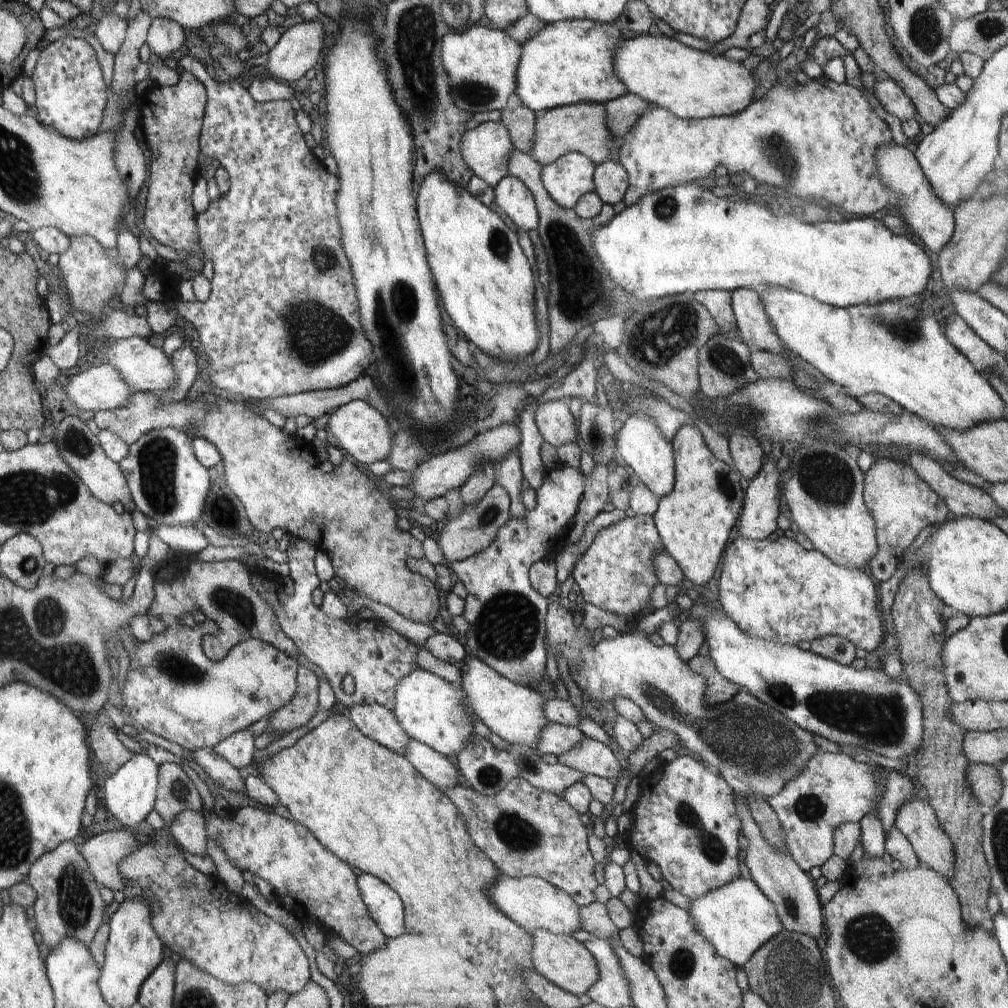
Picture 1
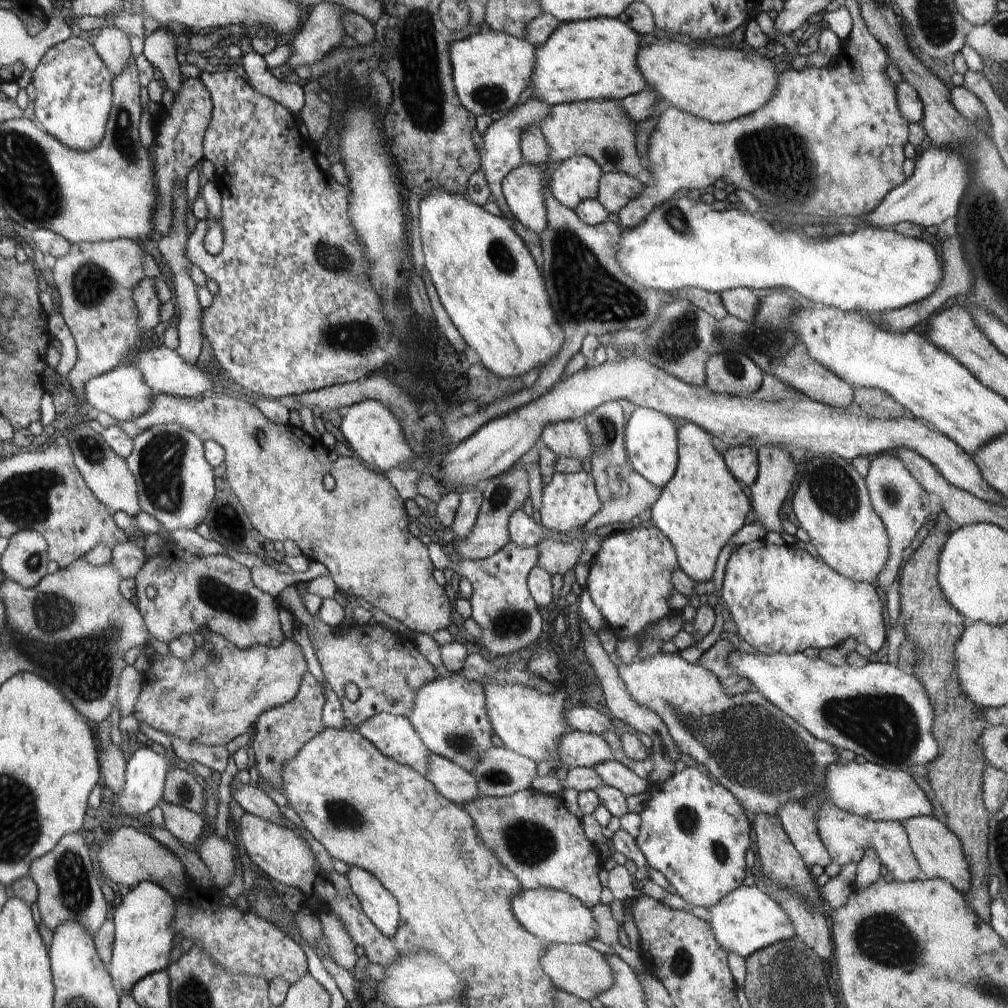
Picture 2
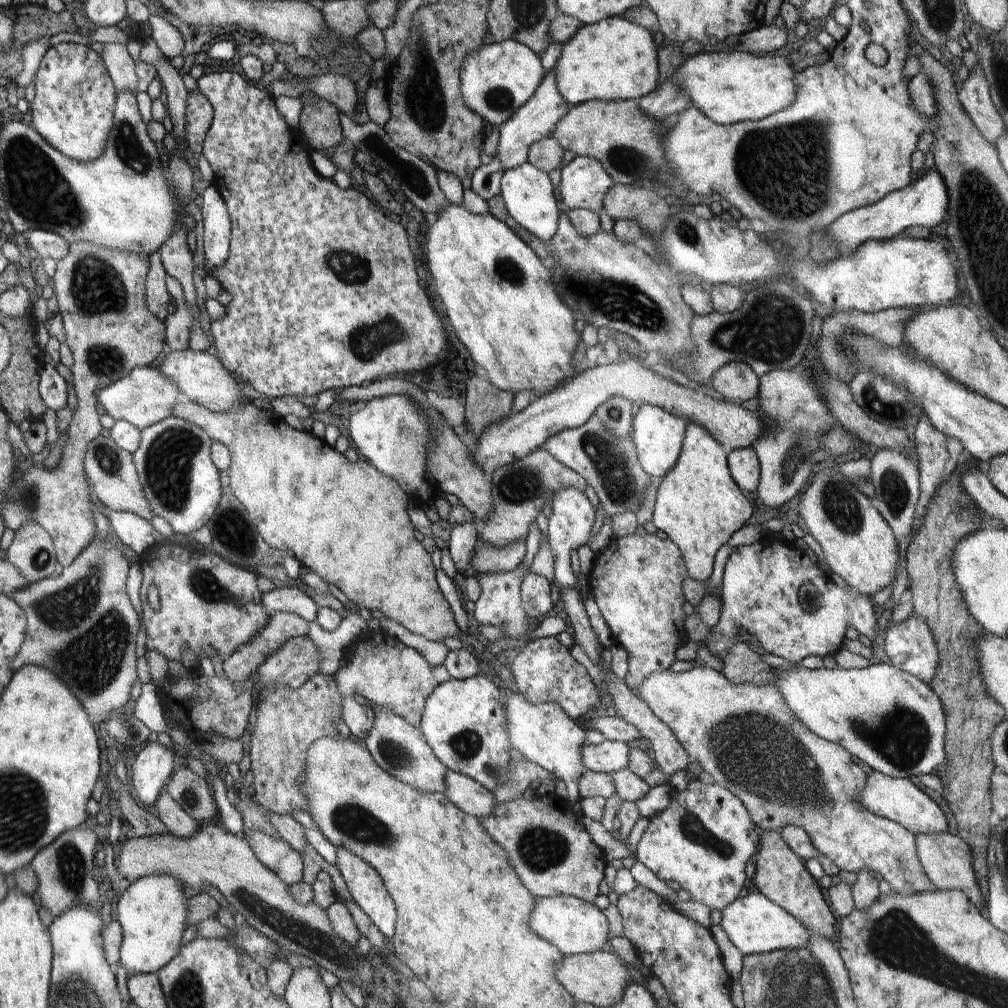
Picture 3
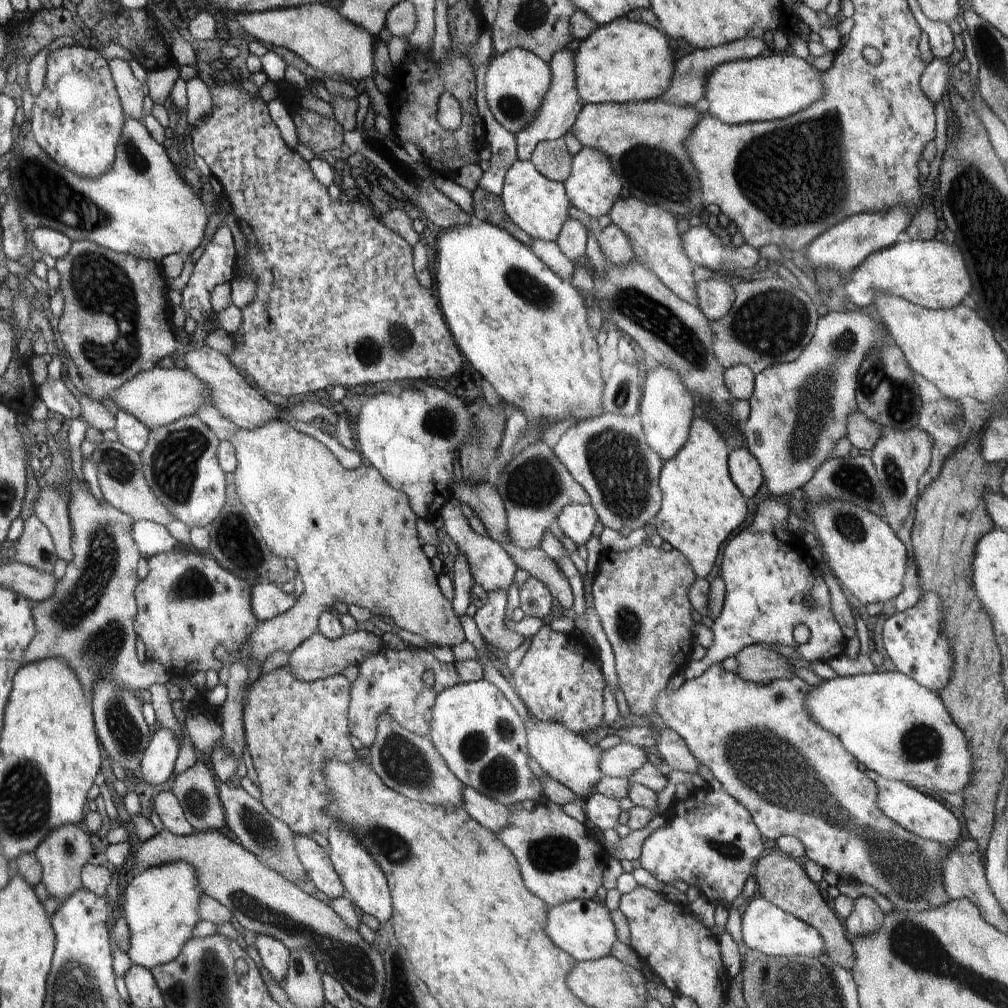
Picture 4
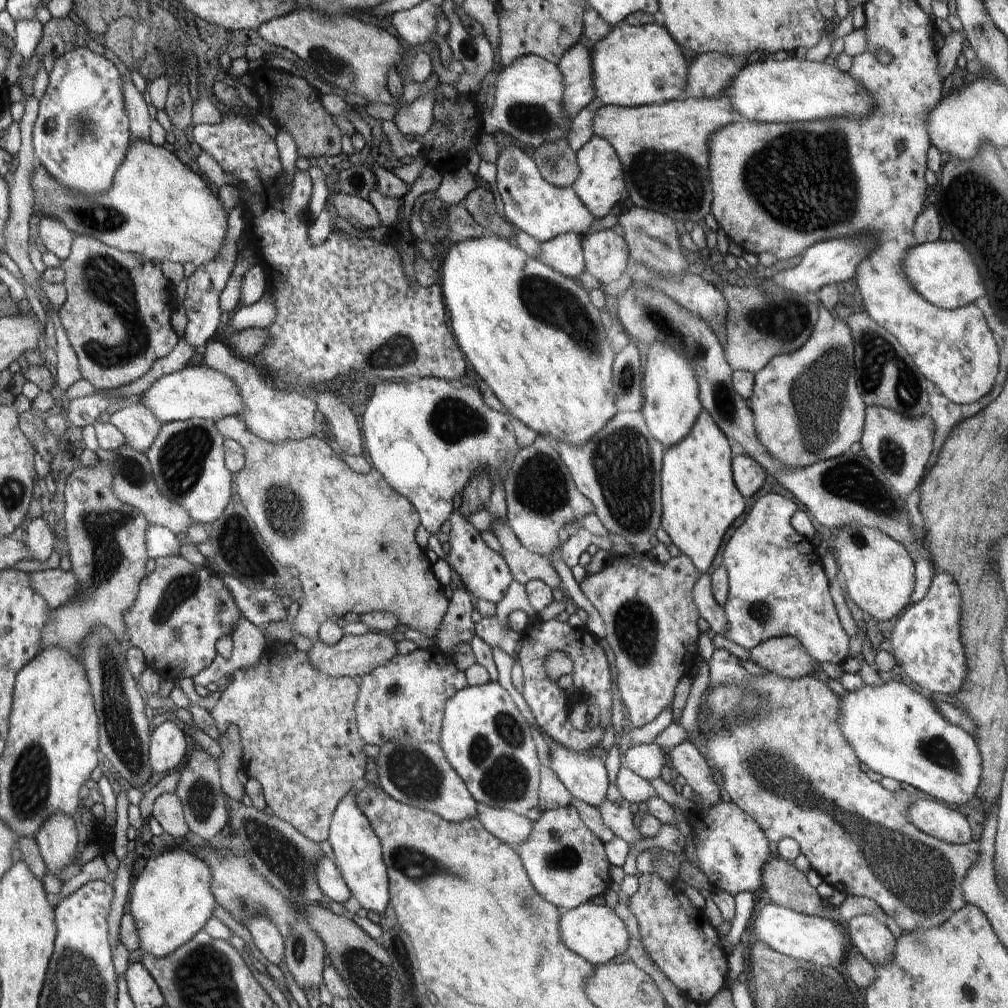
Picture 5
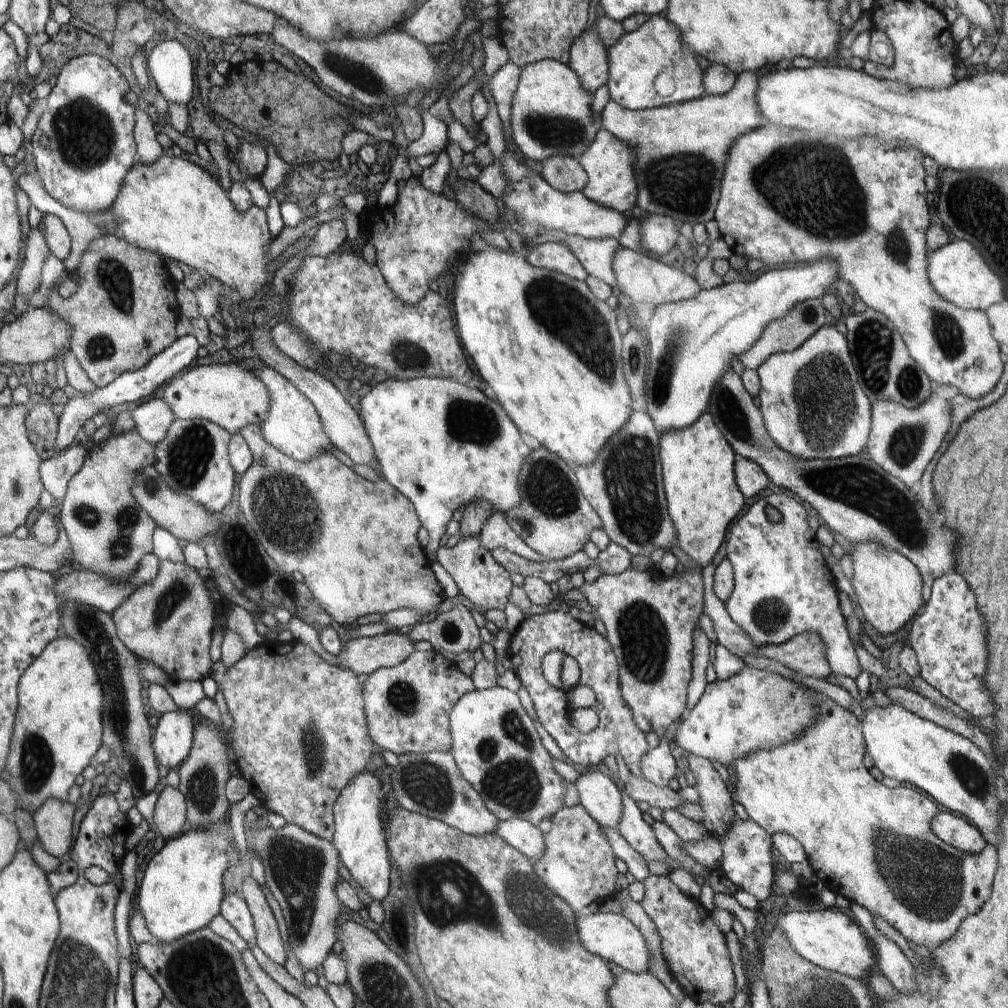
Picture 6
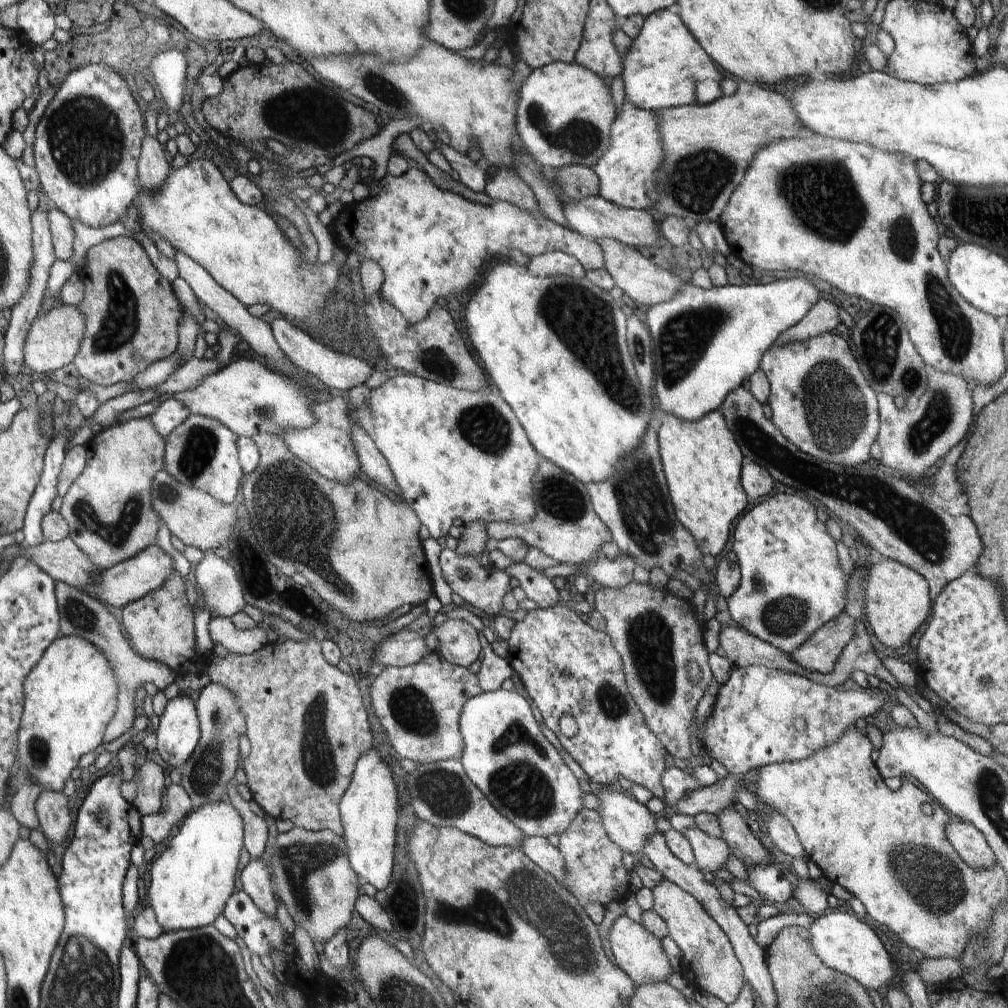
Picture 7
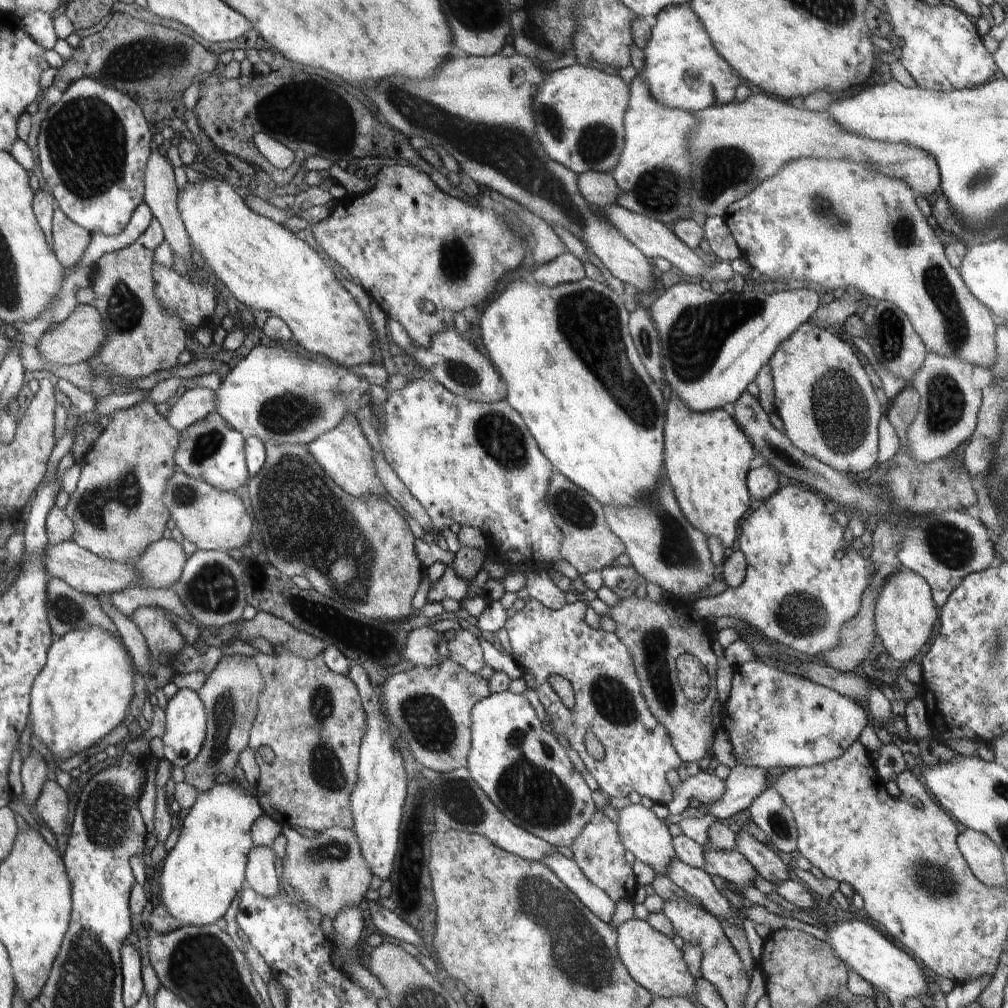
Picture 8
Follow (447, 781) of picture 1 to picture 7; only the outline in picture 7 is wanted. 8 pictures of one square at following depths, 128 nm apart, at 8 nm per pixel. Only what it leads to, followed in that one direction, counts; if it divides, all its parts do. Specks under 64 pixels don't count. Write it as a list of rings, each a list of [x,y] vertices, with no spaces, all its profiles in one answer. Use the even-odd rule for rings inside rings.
[[[527,836],[526,840],[522,840],[520,850],[522,850],[534,864],[537,864],[542,870],[551,874],[558,882],[564,880],[564,876],[566,876],[564,858],[562,858],[560,851],[554,847],[548,839]]]

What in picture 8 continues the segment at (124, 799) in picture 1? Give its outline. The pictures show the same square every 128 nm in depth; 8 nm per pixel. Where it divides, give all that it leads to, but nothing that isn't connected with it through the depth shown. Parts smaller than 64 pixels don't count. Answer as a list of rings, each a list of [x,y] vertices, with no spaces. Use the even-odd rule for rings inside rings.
[[[188,687],[178,689],[174,698],[168,699],[168,707],[165,712],[166,732],[162,736],[164,760],[170,762],[173,767],[185,767],[191,760],[198,757],[202,744],[206,740],[206,708],[200,698],[200,694]]]

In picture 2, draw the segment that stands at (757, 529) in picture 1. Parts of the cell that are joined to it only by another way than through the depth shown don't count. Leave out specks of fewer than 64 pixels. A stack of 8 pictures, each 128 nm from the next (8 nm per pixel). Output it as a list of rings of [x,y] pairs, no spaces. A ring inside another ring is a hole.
[[[758,446],[758,476],[756,482],[749,486],[752,494],[750,494],[750,502],[752,506],[752,515],[750,521],[756,521],[758,524],[764,526],[766,532],[784,533],[782,522],[780,522],[780,508],[784,504],[788,494],[792,490],[792,482],[794,482],[794,462],[790,456],[791,451],[780,446]]]

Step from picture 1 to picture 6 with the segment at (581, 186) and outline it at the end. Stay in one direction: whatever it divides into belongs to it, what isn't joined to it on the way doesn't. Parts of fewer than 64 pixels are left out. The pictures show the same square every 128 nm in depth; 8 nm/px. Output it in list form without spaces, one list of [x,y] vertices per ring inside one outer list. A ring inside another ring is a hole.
[[[598,130],[596,140],[586,148],[582,156],[578,156],[577,161],[588,174],[588,184],[582,190],[592,202],[610,208],[620,213],[636,209],[636,196],[638,196],[638,184],[634,178],[634,160],[636,154],[632,148],[628,148],[622,140],[618,140],[614,134],[608,130]]]

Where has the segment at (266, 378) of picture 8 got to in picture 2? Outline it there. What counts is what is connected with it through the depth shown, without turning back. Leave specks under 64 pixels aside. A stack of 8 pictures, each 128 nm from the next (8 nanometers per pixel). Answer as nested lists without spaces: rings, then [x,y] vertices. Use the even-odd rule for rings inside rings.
[[[121,364],[118,368],[90,378],[84,386],[84,398],[86,402],[96,408],[100,413],[109,414],[112,418],[120,420],[120,422],[128,422],[128,420],[136,420],[138,416],[146,414],[152,406],[152,398],[156,396],[156,392],[144,382],[140,370],[133,364]]]

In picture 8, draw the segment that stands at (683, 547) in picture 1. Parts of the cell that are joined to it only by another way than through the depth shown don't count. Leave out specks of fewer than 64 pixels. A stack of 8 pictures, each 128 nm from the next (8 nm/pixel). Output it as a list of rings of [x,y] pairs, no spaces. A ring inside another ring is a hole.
[[[672,393],[665,410],[664,476],[669,478],[678,506],[684,518],[696,530],[700,530],[706,537],[716,536],[724,548],[730,548],[738,536],[738,522],[750,509],[751,496],[746,479],[750,472],[750,462],[757,455],[754,446],[748,442],[734,418],[723,408],[708,412],[692,412],[675,393]]]

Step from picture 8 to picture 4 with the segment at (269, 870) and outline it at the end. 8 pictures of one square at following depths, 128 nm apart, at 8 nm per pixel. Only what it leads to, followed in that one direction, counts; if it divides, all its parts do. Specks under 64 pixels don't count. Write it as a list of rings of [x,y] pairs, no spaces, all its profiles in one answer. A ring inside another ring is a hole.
[[[258,934],[253,946],[258,950],[262,964],[270,972],[270,976],[276,982],[282,982],[288,972],[289,948],[286,948],[280,940],[266,934]]]

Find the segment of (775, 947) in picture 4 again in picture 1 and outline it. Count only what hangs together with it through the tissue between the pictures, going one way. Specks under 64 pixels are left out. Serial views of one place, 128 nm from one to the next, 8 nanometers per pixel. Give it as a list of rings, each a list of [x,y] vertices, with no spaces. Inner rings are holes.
[[[740,877],[734,882],[706,892],[698,900],[690,900],[687,910],[694,918],[698,932],[704,936],[720,956],[742,968],[750,957],[768,940],[784,932],[774,904],[762,894],[752,879]]]

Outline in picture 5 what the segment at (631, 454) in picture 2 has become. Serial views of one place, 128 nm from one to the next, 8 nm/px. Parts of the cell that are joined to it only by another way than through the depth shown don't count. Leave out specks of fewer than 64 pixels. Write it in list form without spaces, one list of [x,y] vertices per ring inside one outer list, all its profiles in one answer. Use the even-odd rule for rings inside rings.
[[[654,342],[648,348],[646,370],[643,372],[643,402],[640,410],[652,438],[666,449],[684,440],[694,426],[703,406],[698,400],[698,380],[690,362],[682,352],[676,352],[664,342]]]

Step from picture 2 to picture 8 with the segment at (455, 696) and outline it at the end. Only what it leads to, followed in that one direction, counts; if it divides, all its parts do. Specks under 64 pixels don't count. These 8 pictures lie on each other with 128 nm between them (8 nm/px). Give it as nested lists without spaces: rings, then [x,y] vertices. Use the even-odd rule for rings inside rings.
[[[510,691],[490,693],[488,698],[474,704],[470,712],[472,748],[468,754],[468,772],[472,780],[486,793],[500,812],[515,825],[541,838],[554,847],[572,848],[584,826],[594,818],[597,808],[582,774],[574,768],[566,750],[553,733],[546,732],[534,708],[523,694]]]

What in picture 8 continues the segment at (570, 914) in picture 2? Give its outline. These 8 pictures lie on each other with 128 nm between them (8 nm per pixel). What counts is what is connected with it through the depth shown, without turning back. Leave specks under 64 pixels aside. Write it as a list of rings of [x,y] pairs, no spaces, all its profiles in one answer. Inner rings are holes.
[[[638,918],[623,922],[616,927],[616,932],[618,932],[616,950],[620,960],[640,986],[651,992],[653,996],[662,998],[684,997],[689,1000],[697,997],[697,979],[690,974],[682,950],[672,942],[672,938],[654,930],[648,922]]]

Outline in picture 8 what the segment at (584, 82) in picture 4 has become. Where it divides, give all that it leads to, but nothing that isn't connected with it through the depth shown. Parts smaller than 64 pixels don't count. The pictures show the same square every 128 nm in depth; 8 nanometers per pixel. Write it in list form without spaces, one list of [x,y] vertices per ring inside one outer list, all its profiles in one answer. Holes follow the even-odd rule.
[[[667,6],[656,15],[646,50],[646,68],[639,72],[648,84],[650,96],[668,108],[690,112],[702,112],[710,106],[724,102],[736,102],[736,88],[741,79],[732,66],[716,52],[708,32],[690,6]],[[716,92],[720,92],[716,100]]]

